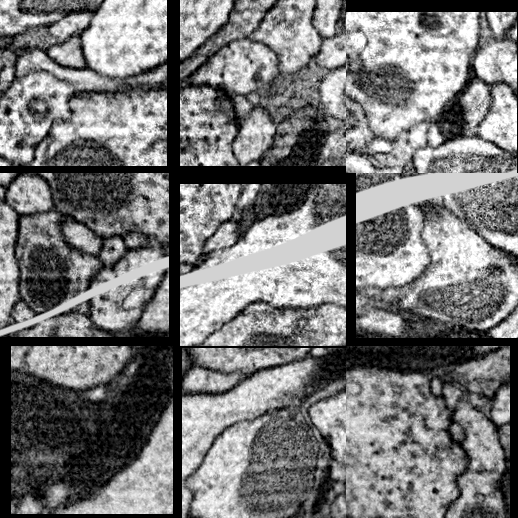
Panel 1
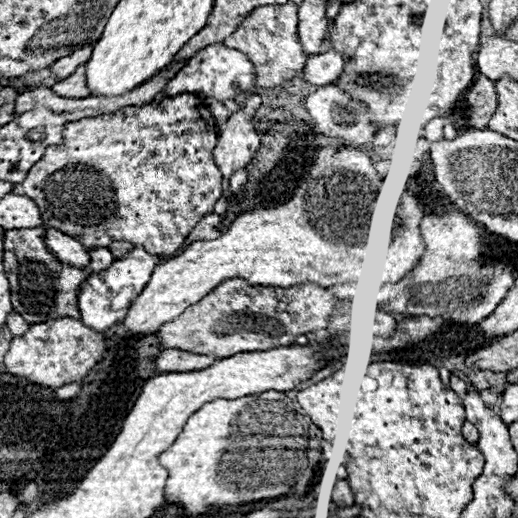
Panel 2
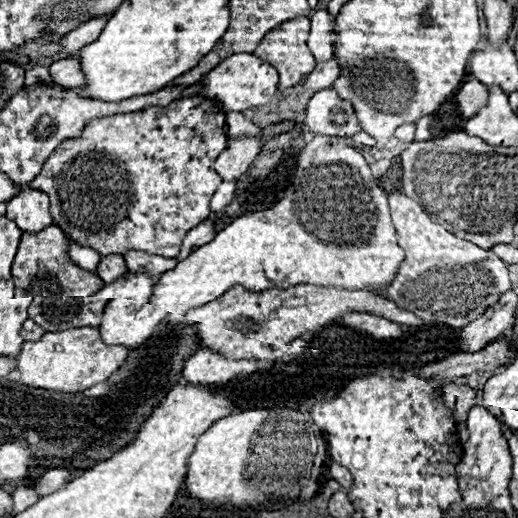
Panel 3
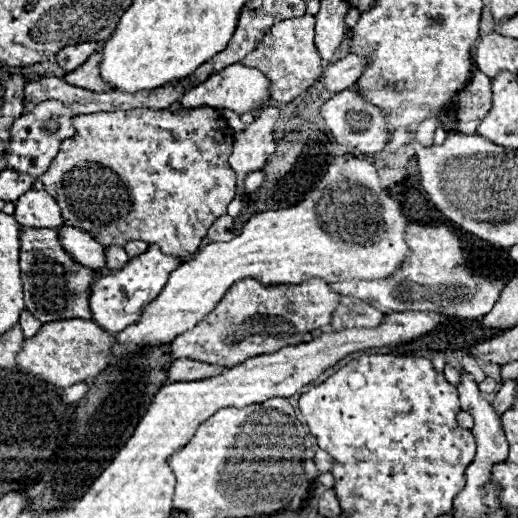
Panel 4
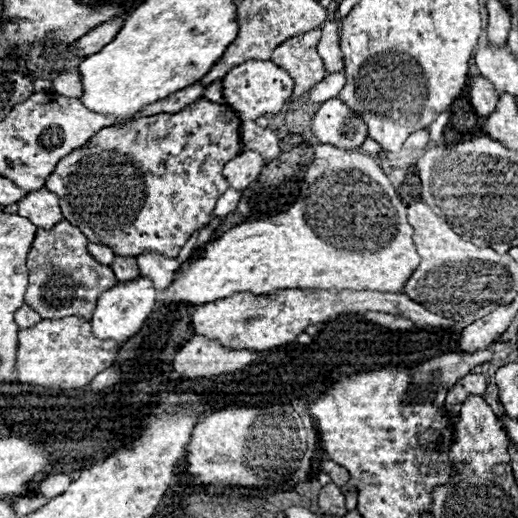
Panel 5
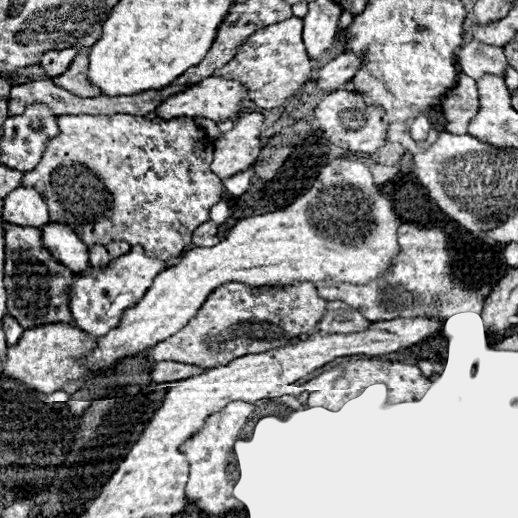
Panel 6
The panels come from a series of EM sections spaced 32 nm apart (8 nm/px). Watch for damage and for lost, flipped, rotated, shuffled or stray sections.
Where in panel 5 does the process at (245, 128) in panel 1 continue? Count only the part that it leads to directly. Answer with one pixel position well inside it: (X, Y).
(245, 169)

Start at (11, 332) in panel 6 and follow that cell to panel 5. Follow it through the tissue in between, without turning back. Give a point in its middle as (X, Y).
(25, 318)

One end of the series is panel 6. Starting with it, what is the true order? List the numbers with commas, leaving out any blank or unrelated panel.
6, 4, 2, 1, 3, 5

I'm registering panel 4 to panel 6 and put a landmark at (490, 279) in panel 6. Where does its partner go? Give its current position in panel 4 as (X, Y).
(499, 275)

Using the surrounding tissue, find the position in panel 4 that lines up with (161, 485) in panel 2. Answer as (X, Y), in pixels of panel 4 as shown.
(171, 490)

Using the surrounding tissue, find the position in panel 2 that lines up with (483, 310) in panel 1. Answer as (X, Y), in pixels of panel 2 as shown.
(471, 302)

